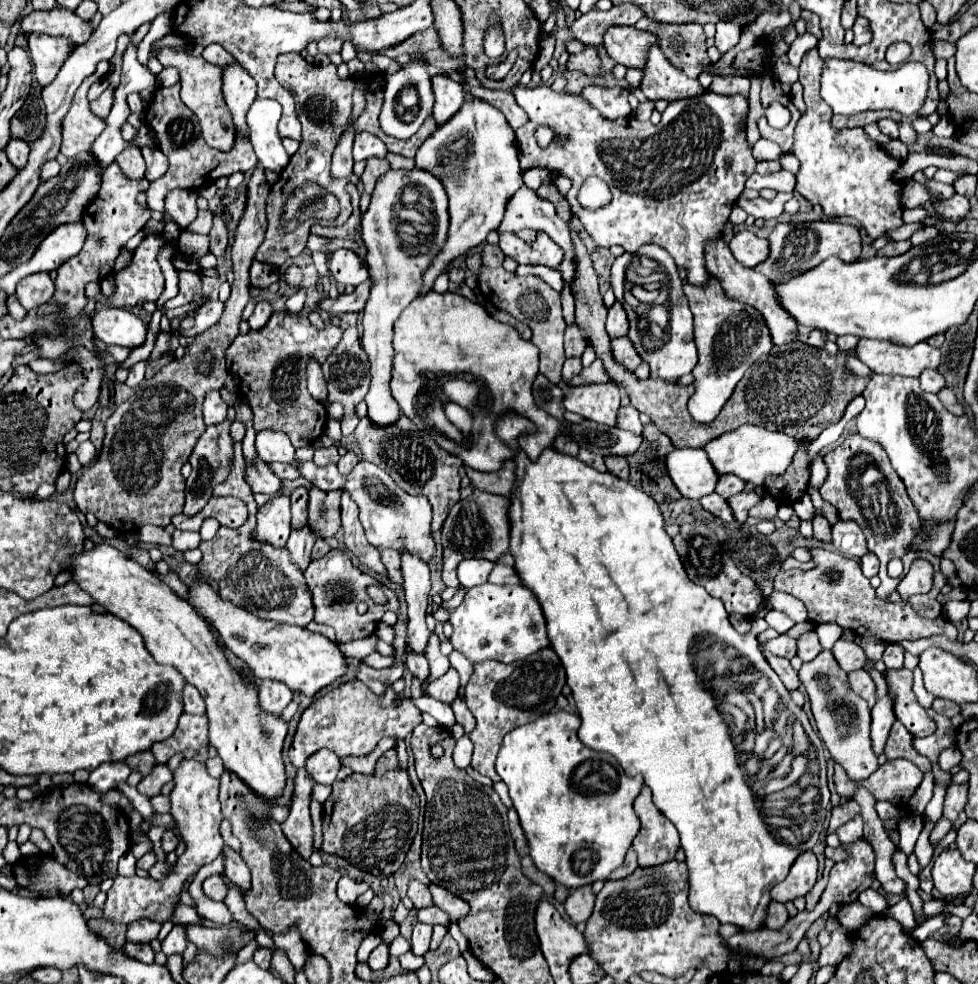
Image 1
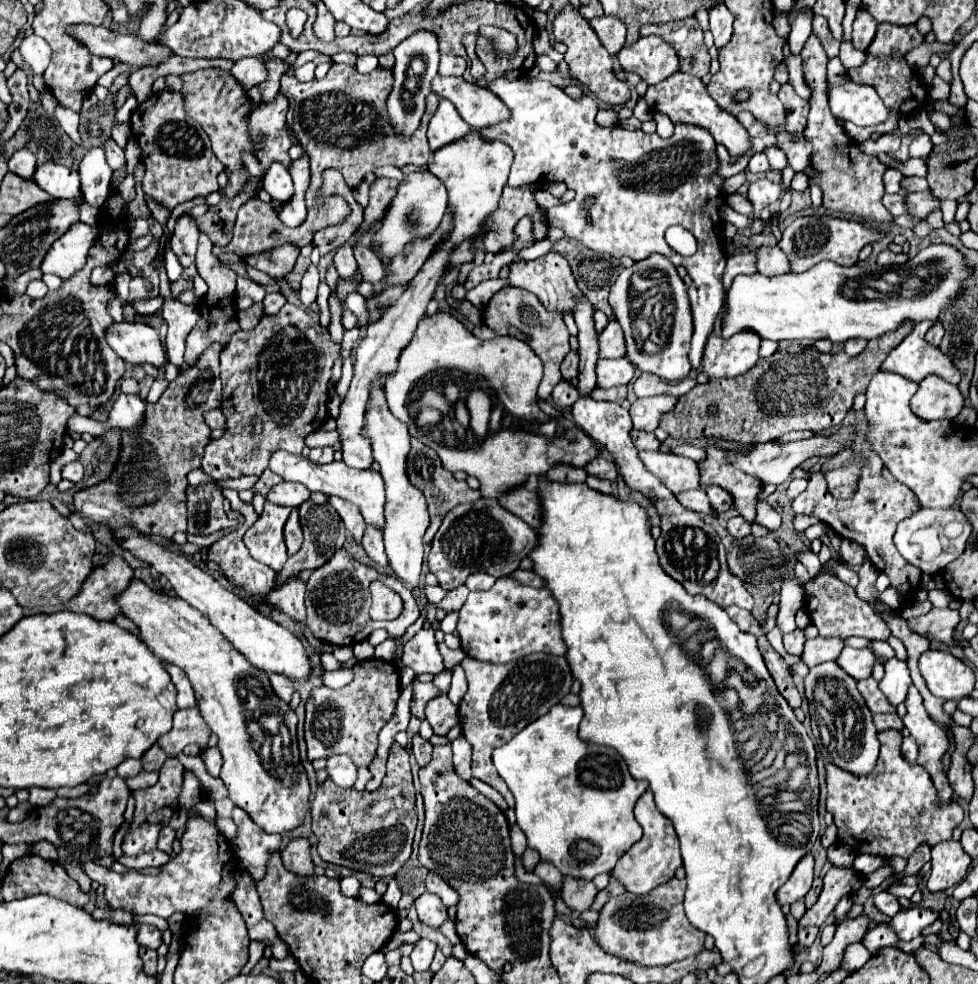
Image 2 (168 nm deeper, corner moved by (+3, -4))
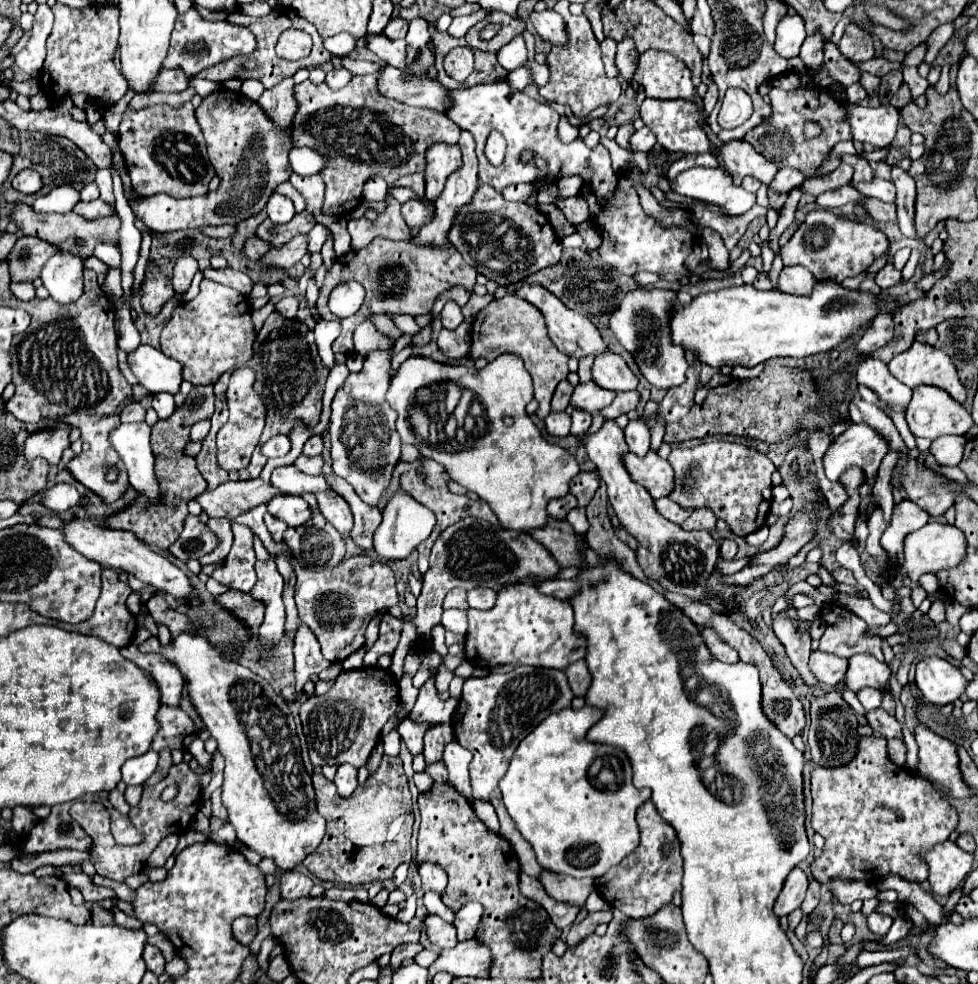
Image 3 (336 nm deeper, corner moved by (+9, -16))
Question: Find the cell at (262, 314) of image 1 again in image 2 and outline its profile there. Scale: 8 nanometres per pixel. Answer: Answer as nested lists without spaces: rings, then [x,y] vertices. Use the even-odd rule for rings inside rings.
[[[270,292],[266,298],[264,298],[264,314],[268,314],[268,316],[272,316],[272,314],[276,314],[284,304],[286,304],[288,300],[286,300],[286,296],[282,294],[282,292]]]

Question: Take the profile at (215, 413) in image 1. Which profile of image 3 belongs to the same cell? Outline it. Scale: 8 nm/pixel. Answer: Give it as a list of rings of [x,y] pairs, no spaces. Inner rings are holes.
[[[232,524],[234,532],[234,546],[224,558],[224,564],[212,572],[212,578],[220,584],[250,592],[256,584],[256,572],[254,572],[254,548],[252,548],[252,530],[244,524]]]

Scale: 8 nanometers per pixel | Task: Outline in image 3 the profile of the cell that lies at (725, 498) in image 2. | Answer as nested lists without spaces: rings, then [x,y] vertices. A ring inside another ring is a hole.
[[[698,508],[682,524],[682,528],[686,528],[686,530],[708,530],[708,532],[712,532],[714,526],[716,526],[716,522],[718,522],[718,518],[714,516],[714,512],[708,512],[708,508]]]

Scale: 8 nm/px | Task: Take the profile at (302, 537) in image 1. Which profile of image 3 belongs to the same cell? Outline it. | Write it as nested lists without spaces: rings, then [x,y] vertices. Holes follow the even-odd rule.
[[[298,624],[294,634],[294,654],[296,654],[296,692],[293,703],[303,701],[304,684],[310,680],[312,674],[322,672],[330,666],[330,662],[322,656],[320,644],[312,632],[308,632],[306,624]]]

